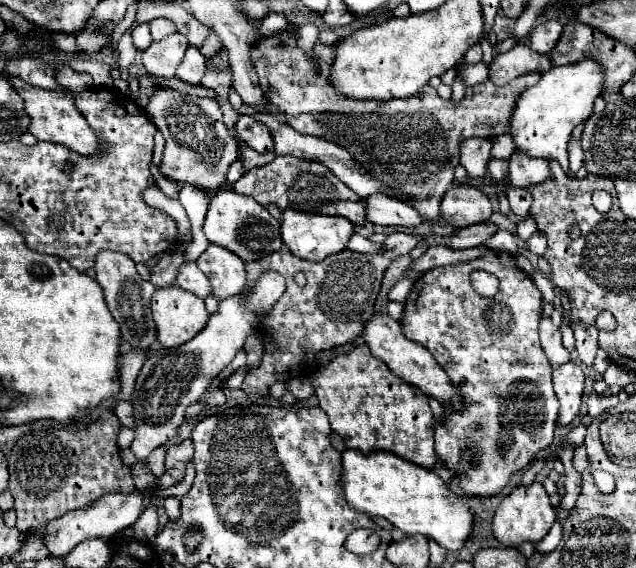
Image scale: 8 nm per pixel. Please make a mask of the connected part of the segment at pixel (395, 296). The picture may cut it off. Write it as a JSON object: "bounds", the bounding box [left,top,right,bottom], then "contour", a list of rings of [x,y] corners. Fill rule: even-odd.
{"bounds":[389,277,413,303],"contour":[[[407,277],[399,279],[399,281],[391,287],[391,291],[389,291],[389,299],[391,299],[391,301],[405,303],[405,299],[407,299],[411,287],[413,287],[413,281],[411,281],[411,279],[407,279]]]}

